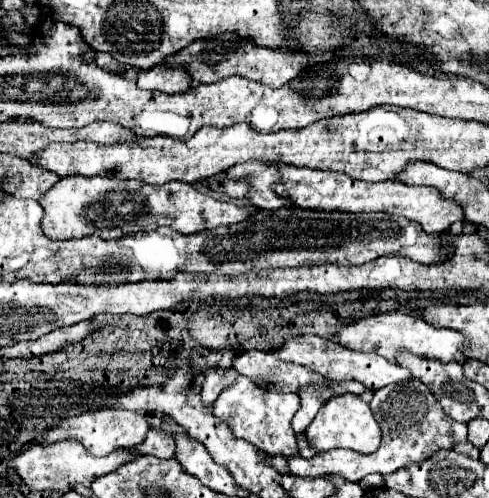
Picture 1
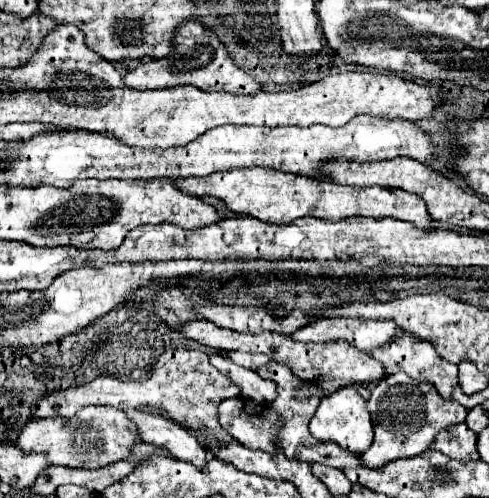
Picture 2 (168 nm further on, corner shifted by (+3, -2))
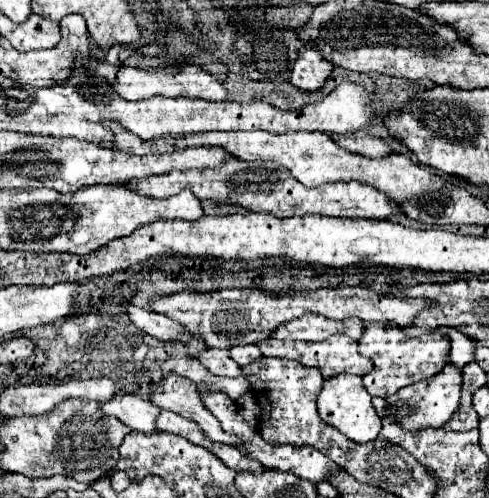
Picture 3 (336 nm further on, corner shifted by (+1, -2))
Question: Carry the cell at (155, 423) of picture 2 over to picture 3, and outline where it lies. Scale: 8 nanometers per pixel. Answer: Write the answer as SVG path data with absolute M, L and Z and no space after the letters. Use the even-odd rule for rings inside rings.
M117 391L109 401L99 403L99 409L105 415L117 417L121 423L127 423L127 427L133 431L143 433L155 431L155 419L159 415L159 407L155 407L151 401L125 391Z

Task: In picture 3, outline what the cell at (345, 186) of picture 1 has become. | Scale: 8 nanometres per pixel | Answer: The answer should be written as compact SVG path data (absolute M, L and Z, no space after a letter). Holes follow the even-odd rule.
M227 159L223 165L213 169L185 169L185 171L169 171L167 175L153 175L147 179L131 179L123 183L127 189L153 197L165 199L183 189L191 189L197 199L211 199L217 203L239 205L247 211L265 211L277 217L293 217L293 215L329 215L343 219L385 219L393 213L399 213L399 207L391 205L391 201L367 187L359 181L349 183L323 183L315 189L303 187L287 169L269 169L257 167L257 163L245 163L241 159Z

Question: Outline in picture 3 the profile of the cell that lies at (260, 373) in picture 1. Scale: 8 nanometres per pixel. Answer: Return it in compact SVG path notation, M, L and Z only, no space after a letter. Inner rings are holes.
M257 345L231 347L231 349L229 349L229 355L231 355L231 359L233 359L233 361L237 361L241 367L245 367L247 363L255 361L257 357L261 357L261 355L259 355L259 351L257 351Z

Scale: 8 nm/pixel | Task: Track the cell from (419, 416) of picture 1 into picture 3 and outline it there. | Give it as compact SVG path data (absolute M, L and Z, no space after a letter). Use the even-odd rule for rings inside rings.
M447 361L447 365L431 379L407 385L399 389L399 393L391 395L391 399L387 399L389 405L387 415L395 417L409 431L425 427L443 427L443 423L447 423L447 419L451 419L451 415L457 411L459 395L461 395L461 371L451 361Z

